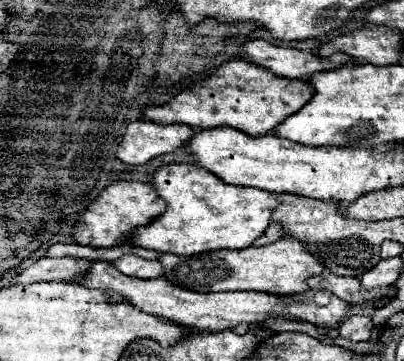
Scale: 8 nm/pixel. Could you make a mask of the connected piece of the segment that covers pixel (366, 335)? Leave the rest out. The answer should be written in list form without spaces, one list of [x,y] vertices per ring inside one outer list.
[[[349,316],[345,322],[339,324],[339,336],[351,342],[363,342],[371,338],[373,322],[369,316]]]

